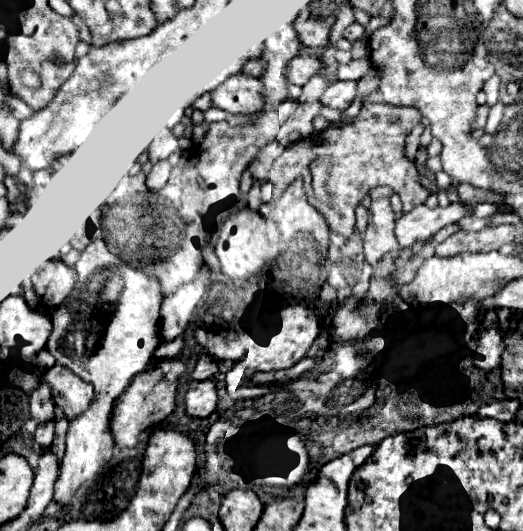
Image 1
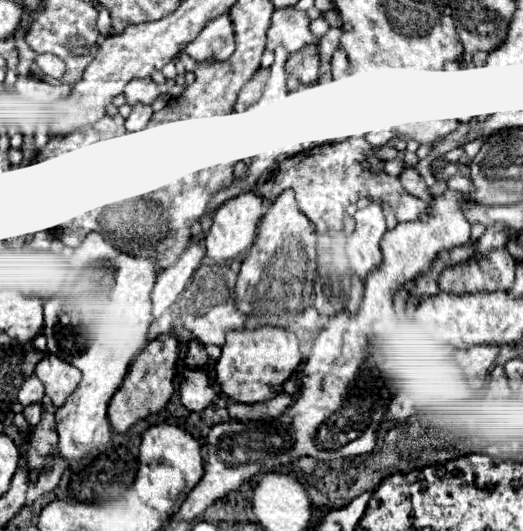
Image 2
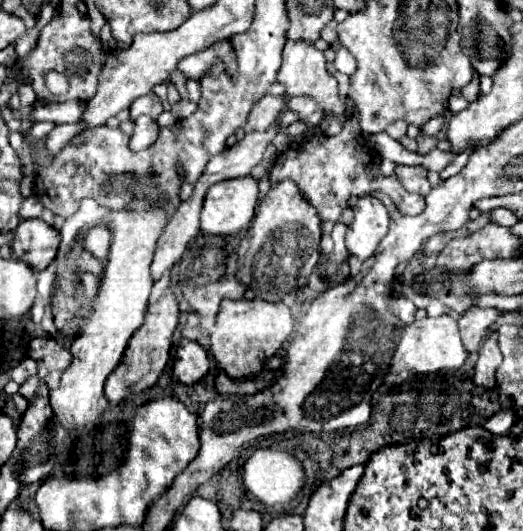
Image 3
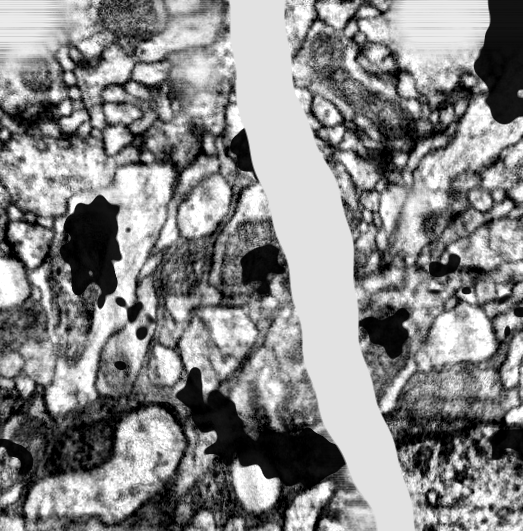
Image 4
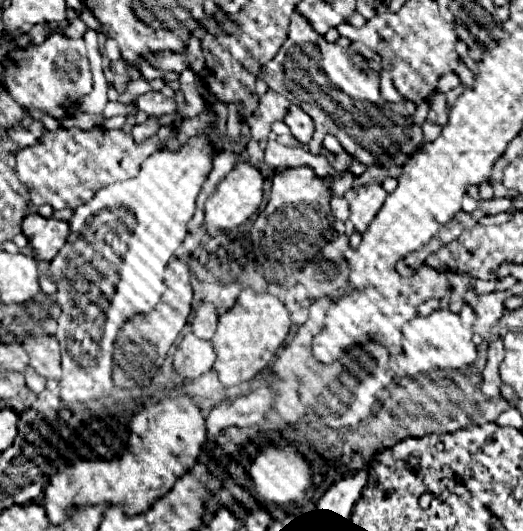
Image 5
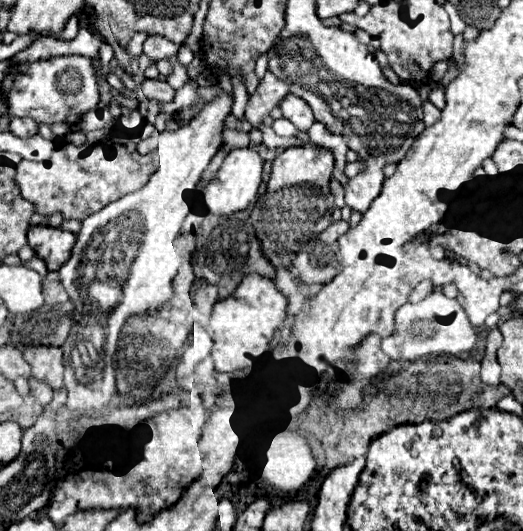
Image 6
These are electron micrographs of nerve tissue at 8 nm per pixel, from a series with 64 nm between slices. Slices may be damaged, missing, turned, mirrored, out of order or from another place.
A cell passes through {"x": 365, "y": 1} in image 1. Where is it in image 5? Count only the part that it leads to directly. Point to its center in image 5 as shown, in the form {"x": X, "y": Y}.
{"x": 366, "y": 0}

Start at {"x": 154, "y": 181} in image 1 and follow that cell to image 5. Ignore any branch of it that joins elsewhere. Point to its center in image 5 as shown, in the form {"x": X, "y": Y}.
{"x": 141, "y": 133}

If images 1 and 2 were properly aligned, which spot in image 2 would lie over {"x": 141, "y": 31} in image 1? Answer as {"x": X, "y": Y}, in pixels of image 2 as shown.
{"x": 158, "y": 16}

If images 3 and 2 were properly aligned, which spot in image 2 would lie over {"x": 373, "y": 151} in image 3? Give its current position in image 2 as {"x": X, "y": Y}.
{"x": 375, "y": 158}

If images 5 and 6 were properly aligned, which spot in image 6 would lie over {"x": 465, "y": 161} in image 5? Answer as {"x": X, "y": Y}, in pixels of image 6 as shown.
{"x": 462, "y": 148}

